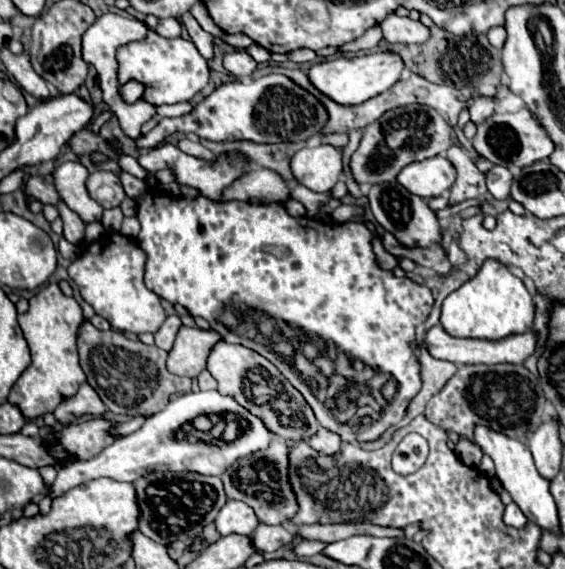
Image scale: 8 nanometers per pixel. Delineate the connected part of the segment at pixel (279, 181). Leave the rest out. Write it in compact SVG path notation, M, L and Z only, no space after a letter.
M267 168L249 170L239 176L221 194L221 202L243 200L243 202L285 202L289 198L289 188L285 180Z

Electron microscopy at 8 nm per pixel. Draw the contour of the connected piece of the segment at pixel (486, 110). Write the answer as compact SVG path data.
M485 96L475 98L475 102L469 106L469 120L473 124L479 124L493 114L493 108L495 108L495 102L491 98L485 98Z

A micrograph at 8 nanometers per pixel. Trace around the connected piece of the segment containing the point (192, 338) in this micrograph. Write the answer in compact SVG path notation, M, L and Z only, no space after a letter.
M181 326L175 338L175 346L167 356L167 370L177 376L197 378L199 372L205 370L209 350L217 340L221 340L221 336L213 330Z

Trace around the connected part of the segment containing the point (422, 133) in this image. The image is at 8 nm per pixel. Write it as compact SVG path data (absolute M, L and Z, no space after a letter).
M411 104L411 106L389 110L387 114L383 114L379 120L371 122L371 126L363 130L361 144L349 160L351 176L359 186L361 184L375 186L375 184L391 182L407 164L433 158L445 152L451 146L449 132L451 132L451 126L447 124L447 120L429 106Z

